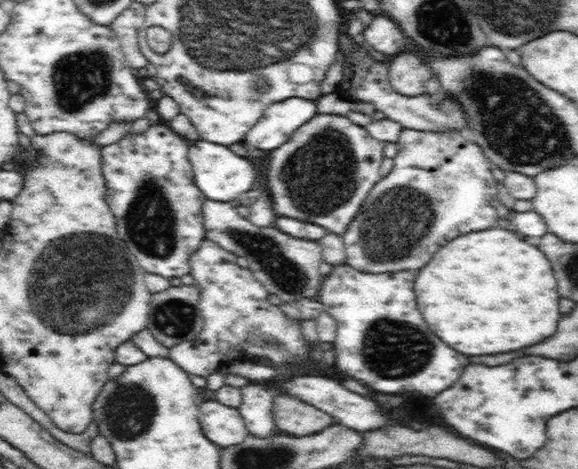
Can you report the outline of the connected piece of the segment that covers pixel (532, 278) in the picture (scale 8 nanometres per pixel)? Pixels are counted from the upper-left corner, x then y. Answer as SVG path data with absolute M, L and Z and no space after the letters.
M488 228L484 232L470 232L452 239L452 244L440 248L440 252L436 252L436 256L432 256L416 276L414 293L424 320L436 336L462 354L484 356L512 352L538 344L556 332L562 314L558 310L560 296L556 292L552 266L544 252L526 240L520 240L510 230L512 228Z

